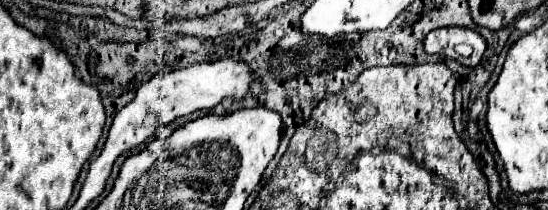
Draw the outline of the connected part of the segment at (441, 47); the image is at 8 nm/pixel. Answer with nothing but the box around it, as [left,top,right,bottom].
[423,27,485,67]

